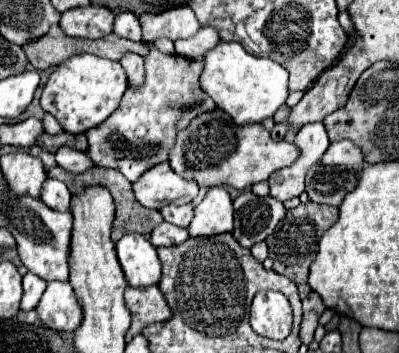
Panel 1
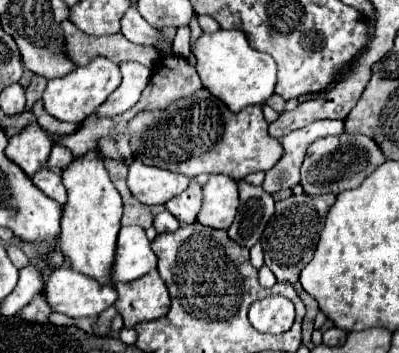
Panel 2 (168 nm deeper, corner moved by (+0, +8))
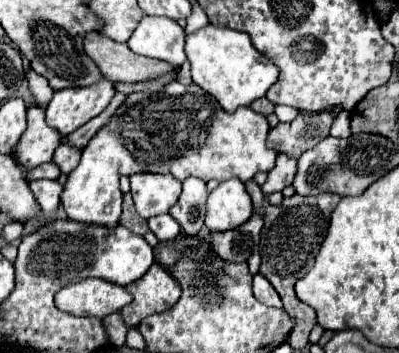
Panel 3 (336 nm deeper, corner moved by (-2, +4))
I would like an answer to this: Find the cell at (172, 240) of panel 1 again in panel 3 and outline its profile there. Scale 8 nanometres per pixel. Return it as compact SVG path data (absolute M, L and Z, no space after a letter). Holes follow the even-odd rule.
M158 214L148 218L148 226L158 240L172 240L180 232L180 224L170 214Z

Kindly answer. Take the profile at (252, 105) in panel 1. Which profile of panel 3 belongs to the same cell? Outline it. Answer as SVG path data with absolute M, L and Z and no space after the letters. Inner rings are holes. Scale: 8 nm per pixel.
M212 24L186 36L186 56L192 66L192 80L214 96L226 112L234 112L238 106L250 106L254 100L262 98L280 74L278 66L256 52L250 36Z

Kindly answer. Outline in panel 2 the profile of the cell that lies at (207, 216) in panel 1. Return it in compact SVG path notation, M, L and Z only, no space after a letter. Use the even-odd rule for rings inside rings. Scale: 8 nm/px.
M214 174L208 178L202 200L202 210L198 214L198 222L210 228L228 230L236 210L238 210L238 190L236 182L228 176Z

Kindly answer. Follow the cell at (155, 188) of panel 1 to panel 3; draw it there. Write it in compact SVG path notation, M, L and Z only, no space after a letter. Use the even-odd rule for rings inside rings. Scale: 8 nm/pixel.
M132 174L130 186L136 212L142 218L168 212L182 192L182 184L168 174Z

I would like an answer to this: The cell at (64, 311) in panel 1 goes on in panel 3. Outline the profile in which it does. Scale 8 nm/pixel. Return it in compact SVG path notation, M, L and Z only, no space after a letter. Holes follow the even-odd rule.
M86 278L62 288L62 292L56 294L56 306L62 312L98 318L120 312L120 308L130 304L130 300L132 296L124 286L116 286L100 278Z

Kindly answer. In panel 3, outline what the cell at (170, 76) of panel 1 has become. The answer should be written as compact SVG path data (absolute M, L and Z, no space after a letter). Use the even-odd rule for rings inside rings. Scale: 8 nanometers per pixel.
M62 142L62 144L58 146L58 150L54 152L52 162L60 168L62 174L70 174L70 172L76 168L76 164L80 162L80 150L68 146L66 142Z

